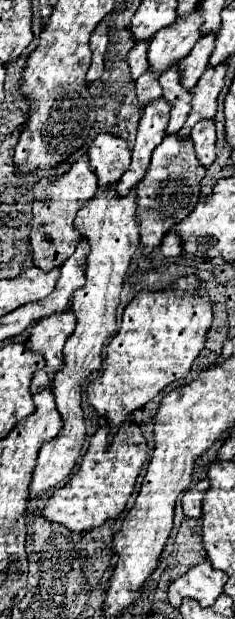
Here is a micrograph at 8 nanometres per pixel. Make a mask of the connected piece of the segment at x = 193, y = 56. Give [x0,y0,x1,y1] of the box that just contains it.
[179,34,217,90]

